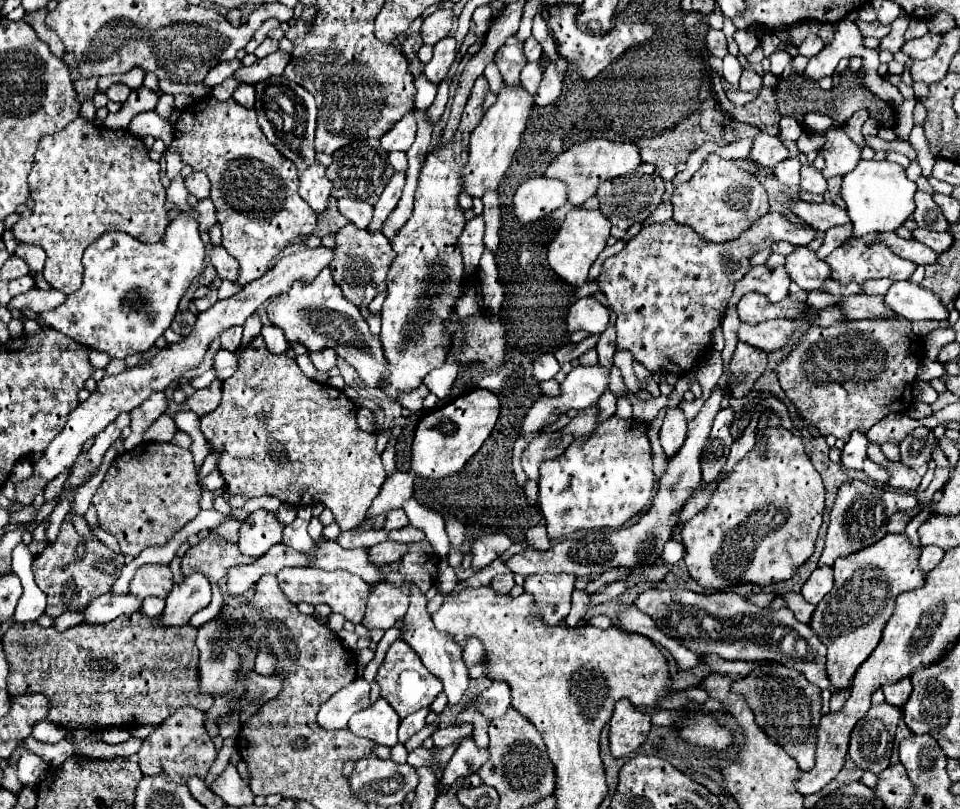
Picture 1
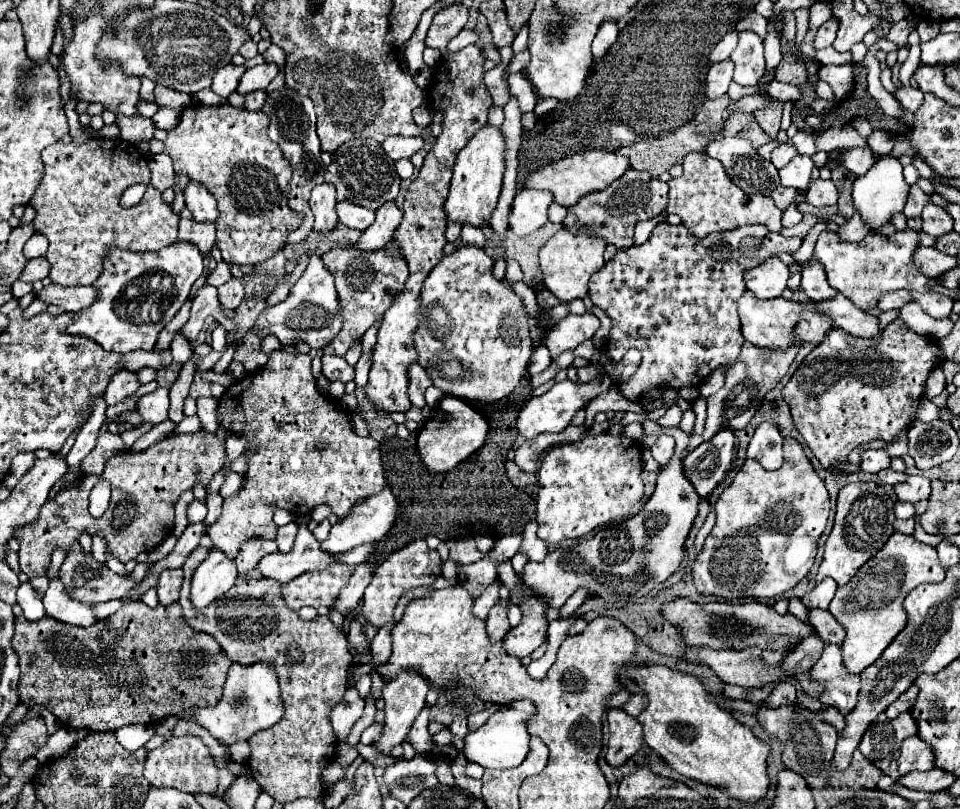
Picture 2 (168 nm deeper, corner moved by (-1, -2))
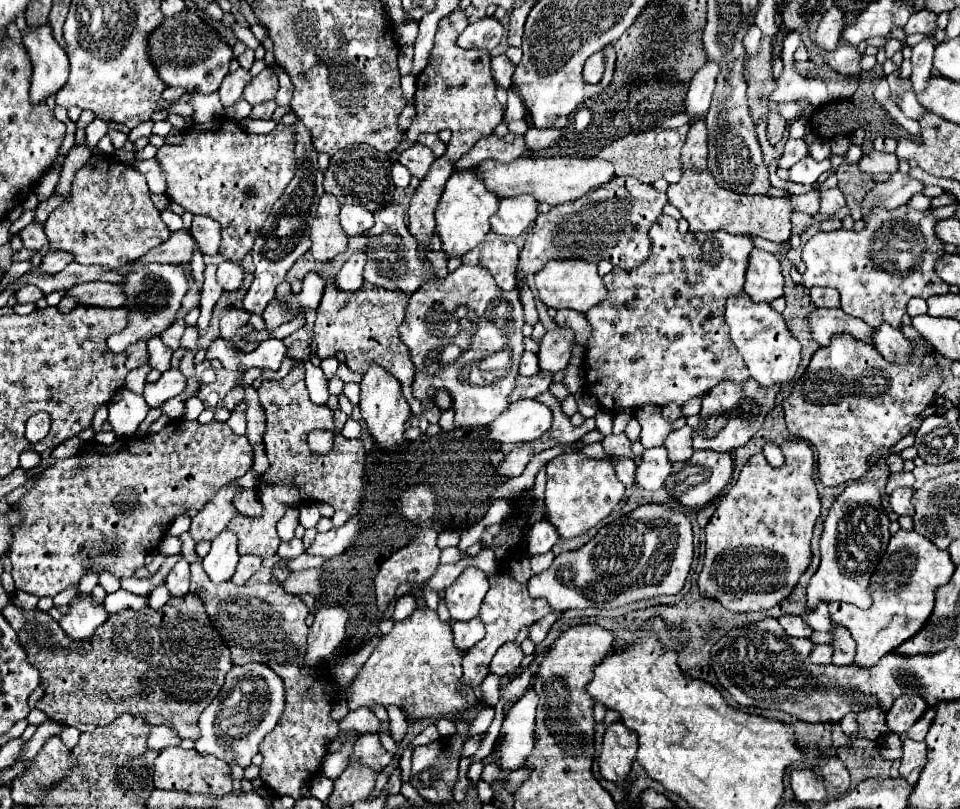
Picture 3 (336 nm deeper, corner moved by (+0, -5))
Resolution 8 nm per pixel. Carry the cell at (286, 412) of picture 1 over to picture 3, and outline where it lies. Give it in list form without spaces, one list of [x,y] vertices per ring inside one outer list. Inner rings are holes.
[[[296,366],[282,380],[264,380],[258,388],[260,406],[266,412],[264,448],[270,460],[270,468],[260,476],[258,496],[264,506],[262,518],[246,518],[236,514],[228,524],[238,534],[238,554],[254,554],[260,558],[272,558],[280,546],[276,524],[288,506],[302,506],[308,502],[326,502],[334,510],[346,510],[350,516],[360,510],[360,492],[364,476],[364,446],[360,440],[348,440],[340,432],[334,436],[334,446],[328,454],[316,456],[308,448],[308,434],[316,428],[334,430],[334,414],[328,406],[312,404],[306,384],[304,370]]]

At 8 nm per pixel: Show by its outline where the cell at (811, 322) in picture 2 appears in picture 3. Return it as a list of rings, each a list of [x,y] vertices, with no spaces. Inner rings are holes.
[[[816,308],[814,312],[810,312],[808,320],[810,320],[812,336],[820,346],[828,346],[830,338],[836,334],[850,334],[864,344],[874,342],[874,336],[870,336],[874,334],[874,330],[866,326],[862,320],[848,316],[840,308]]]

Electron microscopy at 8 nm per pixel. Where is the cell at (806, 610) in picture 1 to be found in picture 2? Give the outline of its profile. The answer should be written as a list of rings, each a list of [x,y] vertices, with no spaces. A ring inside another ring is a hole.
[[[809,609],[809,623],[817,629],[817,633],[821,635],[823,641],[841,645],[841,641],[845,637],[845,631],[829,611],[825,611],[825,609]]]

